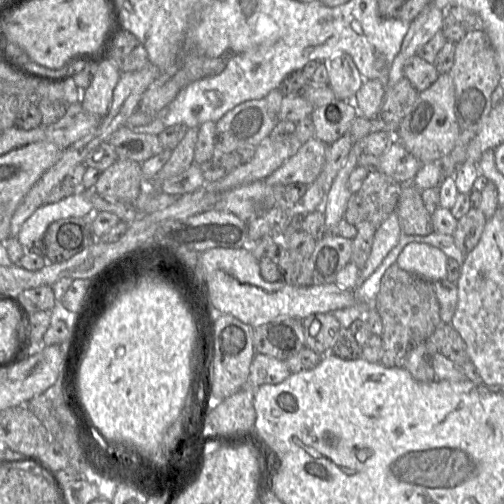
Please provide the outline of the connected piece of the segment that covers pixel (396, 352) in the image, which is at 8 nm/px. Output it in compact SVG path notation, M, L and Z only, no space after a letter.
M397 263L385 271L374 308L383 324L382 357L379 363L387 368L403 367L407 353L426 341L442 323L433 282L401 269Z

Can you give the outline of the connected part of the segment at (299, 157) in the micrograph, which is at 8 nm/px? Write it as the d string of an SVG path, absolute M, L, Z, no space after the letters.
M315 137L298 145L290 158L264 181L274 188L293 183L310 185L319 177L326 161L327 145Z

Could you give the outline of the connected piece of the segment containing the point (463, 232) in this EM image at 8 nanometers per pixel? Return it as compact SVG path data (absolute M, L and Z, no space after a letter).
M471 208L465 216L458 220L453 238L455 245L463 254L468 255L477 246L487 220L479 208Z

